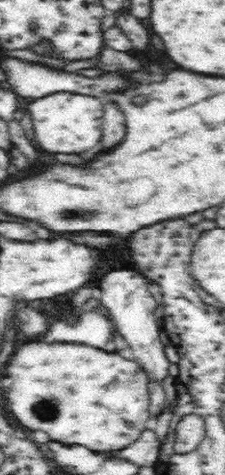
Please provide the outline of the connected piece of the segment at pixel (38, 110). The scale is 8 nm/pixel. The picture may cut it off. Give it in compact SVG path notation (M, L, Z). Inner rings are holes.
M59 92L47 98L39 98L28 105L31 113L35 138L41 148L49 152L63 152L63 154L81 154L87 148L99 144L103 136L103 106L99 98L85 96L75 92Z

